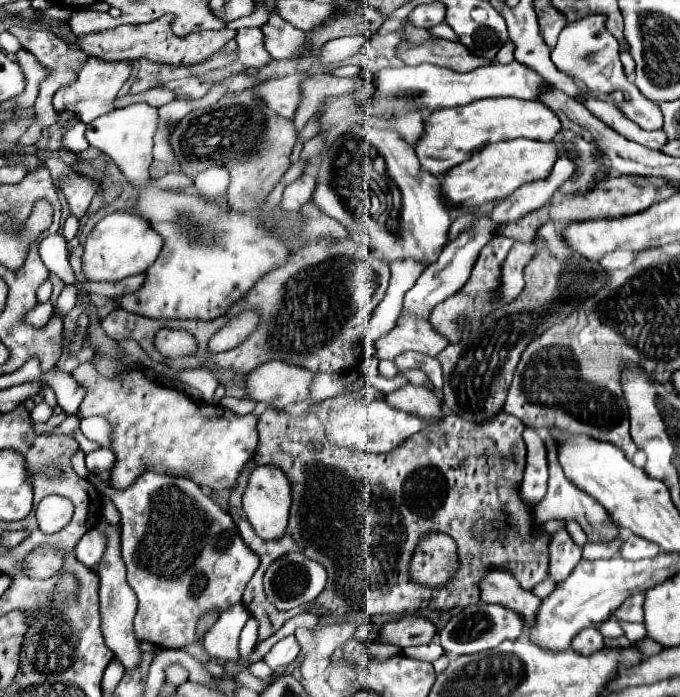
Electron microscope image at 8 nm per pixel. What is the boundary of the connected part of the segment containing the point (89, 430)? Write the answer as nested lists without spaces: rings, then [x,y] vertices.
[[[87,417],[81,421],[81,431],[87,439],[97,441],[101,447],[109,447],[109,439],[111,439],[111,431],[113,427],[107,425],[107,421],[103,417]]]

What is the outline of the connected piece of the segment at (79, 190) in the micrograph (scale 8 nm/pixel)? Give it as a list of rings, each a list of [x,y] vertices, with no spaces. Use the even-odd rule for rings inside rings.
[[[75,171],[61,177],[61,191],[65,193],[69,209],[77,219],[85,215],[93,195],[95,195],[95,185],[97,185],[97,181],[93,181],[89,177],[81,177]]]

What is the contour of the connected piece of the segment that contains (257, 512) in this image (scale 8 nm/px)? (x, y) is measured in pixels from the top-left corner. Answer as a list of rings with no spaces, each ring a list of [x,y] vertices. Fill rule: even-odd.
[[[257,467],[251,477],[249,477],[249,485],[245,489],[243,495],[243,511],[249,519],[249,523],[253,525],[255,533],[261,539],[279,539],[281,533],[285,533],[287,527],[287,519],[289,519],[289,507],[291,507],[291,483],[285,477],[285,473],[277,467]]]

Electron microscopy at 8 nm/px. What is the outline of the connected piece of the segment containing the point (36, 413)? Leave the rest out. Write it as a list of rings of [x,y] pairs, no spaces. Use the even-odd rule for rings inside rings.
[[[41,401],[41,403],[35,405],[35,409],[33,409],[33,413],[31,413],[31,419],[33,419],[33,421],[43,421],[43,423],[45,423],[51,415],[53,415],[53,409],[51,409],[45,401]]]

